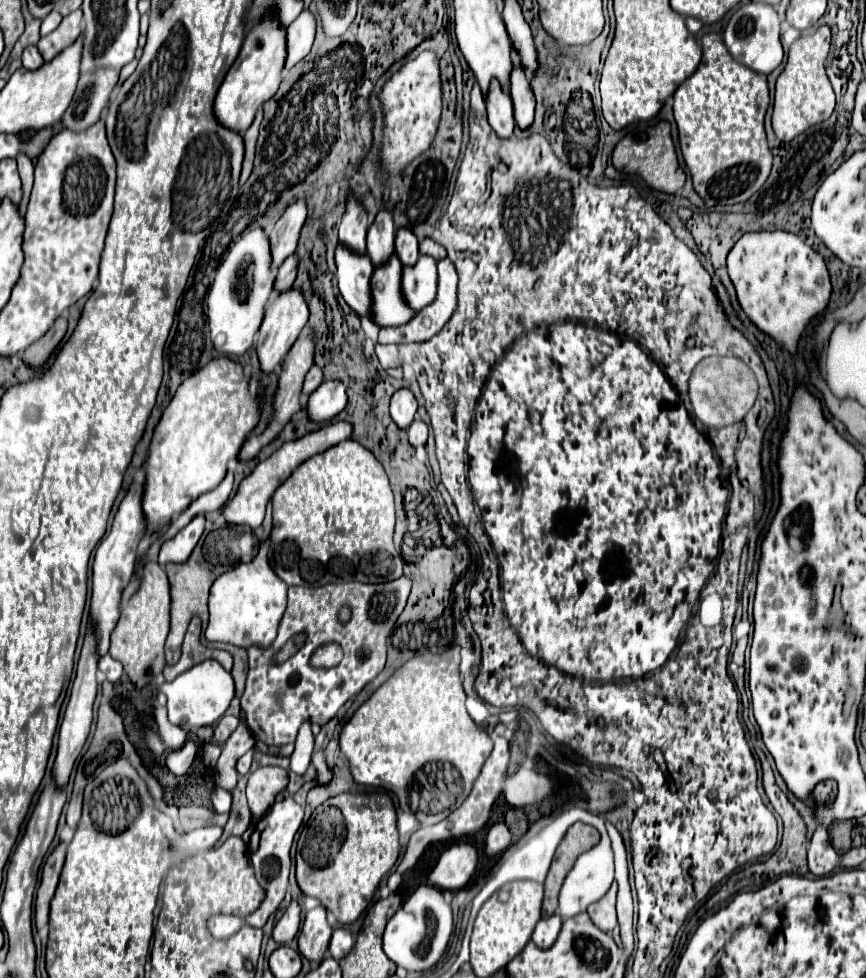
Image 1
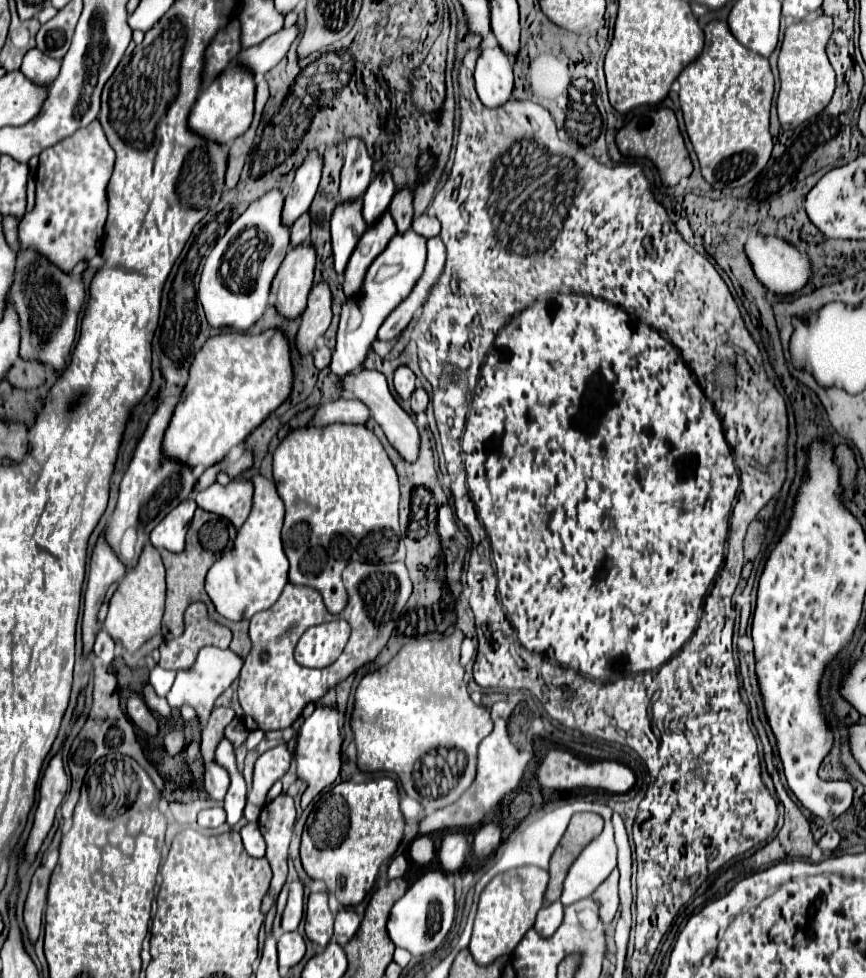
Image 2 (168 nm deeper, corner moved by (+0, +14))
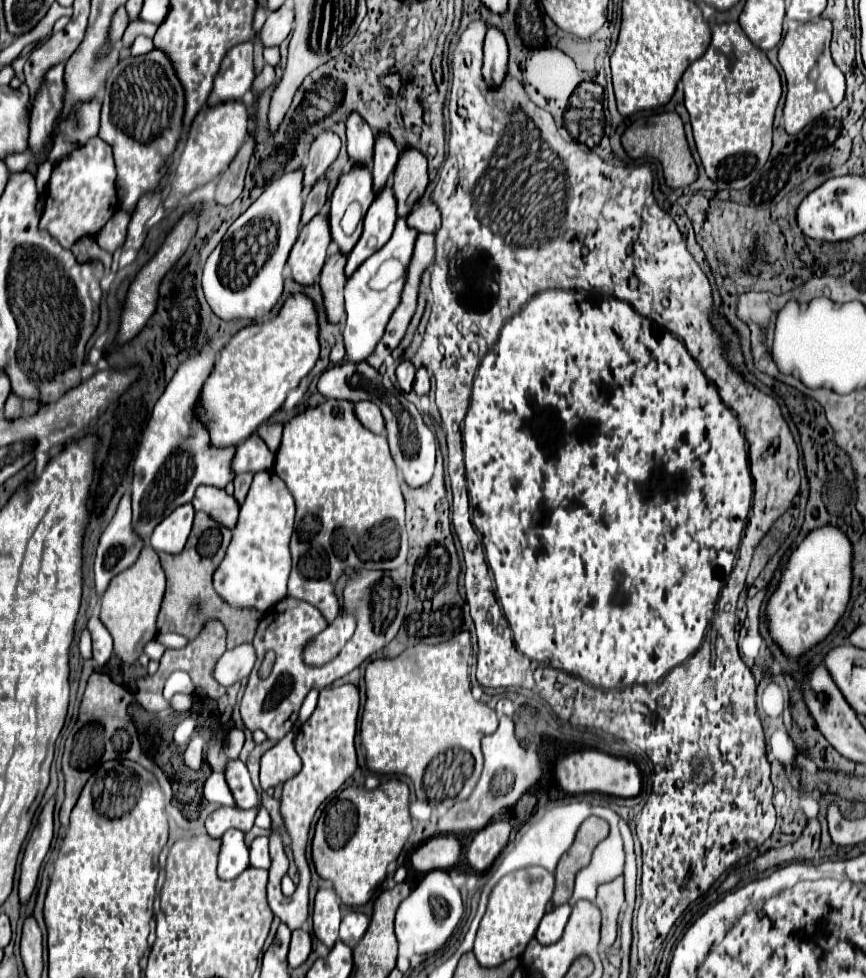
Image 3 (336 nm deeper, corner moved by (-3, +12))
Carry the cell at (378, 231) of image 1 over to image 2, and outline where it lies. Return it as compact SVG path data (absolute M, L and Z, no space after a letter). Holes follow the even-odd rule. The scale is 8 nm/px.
M389 172L379 174L371 182L371 186L363 196L363 218L367 226L373 226L373 222L377 222L377 218L381 218L381 214L387 212L389 202L393 200L393 194L395 194L395 186Z

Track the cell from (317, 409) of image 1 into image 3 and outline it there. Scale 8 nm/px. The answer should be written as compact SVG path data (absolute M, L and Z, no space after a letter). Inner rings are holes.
M398 218L396 228L392 238L376 250L350 278L344 290L346 296L346 328L344 328L344 344L346 344L346 354L354 362L366 360L376 344L380 342L380 336L384 334L384 328L400 302L400 294L406 282L406 268L414 250L418 232L414 228L408 228L406 218Z

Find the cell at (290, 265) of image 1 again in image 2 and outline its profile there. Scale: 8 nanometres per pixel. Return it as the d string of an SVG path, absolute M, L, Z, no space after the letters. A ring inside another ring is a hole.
M303 214L291 228L291 246L301 246L309 240L309 214Z

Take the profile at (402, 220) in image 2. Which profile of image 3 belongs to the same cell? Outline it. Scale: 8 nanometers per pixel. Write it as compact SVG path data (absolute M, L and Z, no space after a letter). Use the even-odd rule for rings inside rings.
M416 148L402 150L400 160L396 164L396 172L392 176L394 196L398 200L398 216L408 216L408 212L420 200L428 184L426 156Z

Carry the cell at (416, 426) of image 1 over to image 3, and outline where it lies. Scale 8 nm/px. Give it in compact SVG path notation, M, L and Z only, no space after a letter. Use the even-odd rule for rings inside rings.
M420 366L418 370L416 370L416 378L414 378L414 390L416 390L416 394L428 394L428 390L430 390L430 378L428 378L428 372L426 372L426 368L424 366Z

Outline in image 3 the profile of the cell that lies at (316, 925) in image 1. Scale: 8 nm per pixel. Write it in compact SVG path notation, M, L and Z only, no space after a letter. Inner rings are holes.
M320 888L314 898L312 920L314 920L314 934L322 940L328 948L332 948L338 940L338 926L340 926L340 902L332 888Z

